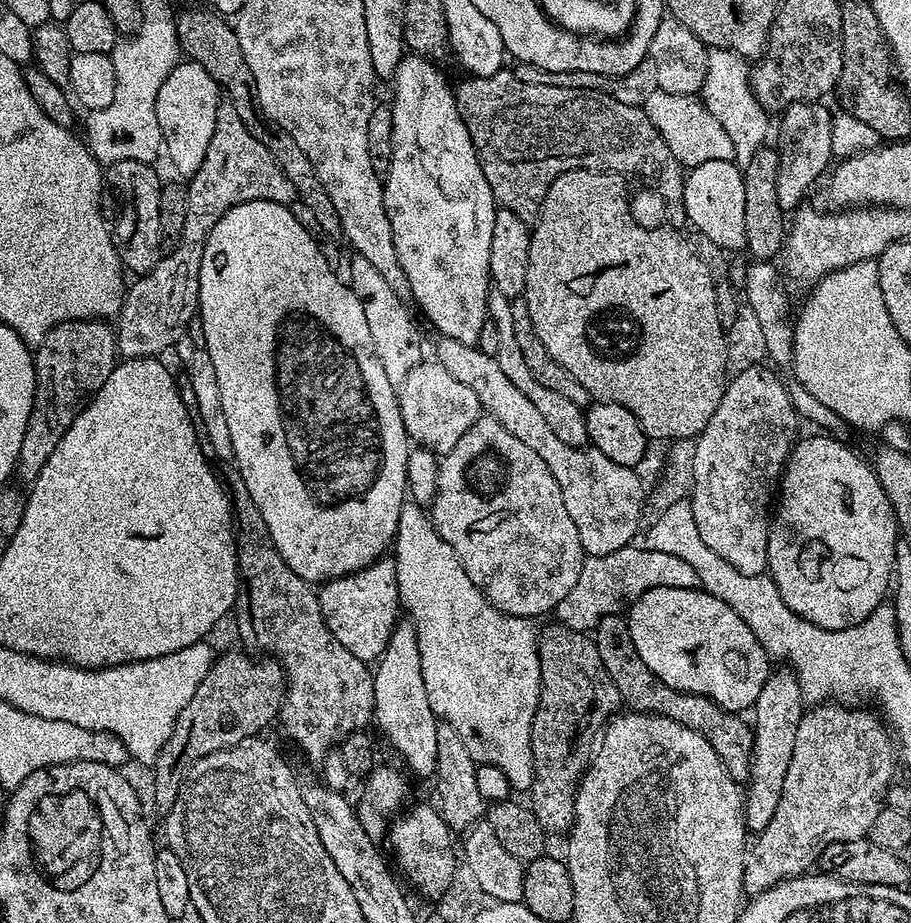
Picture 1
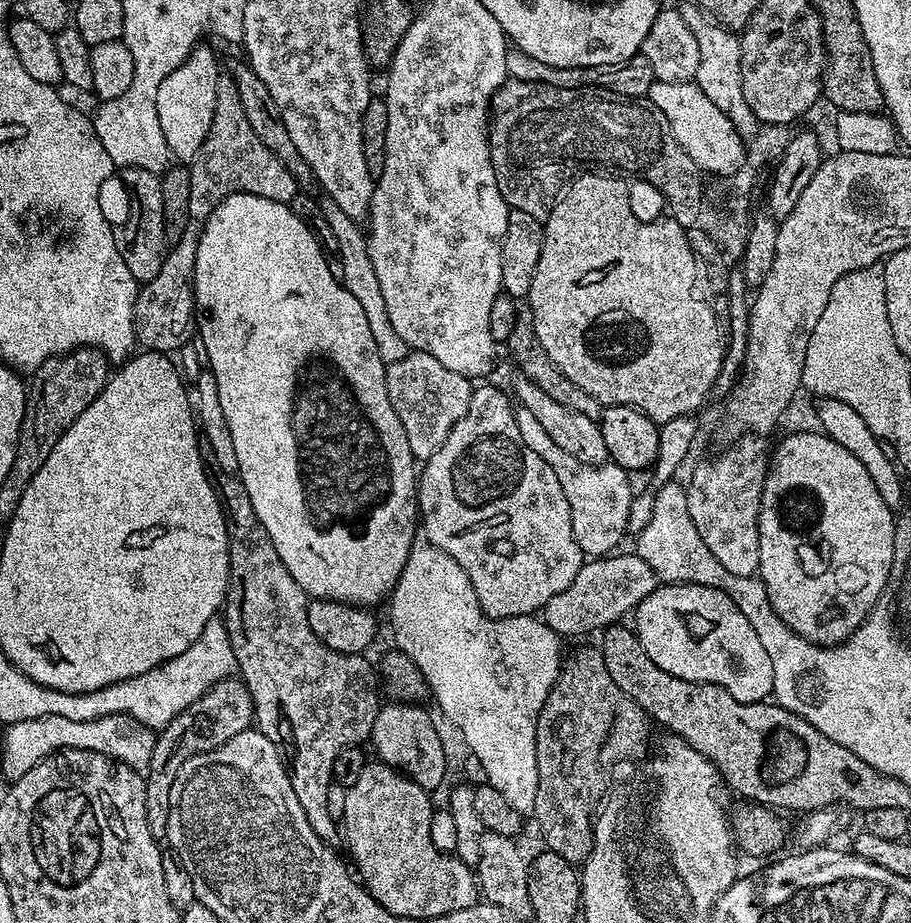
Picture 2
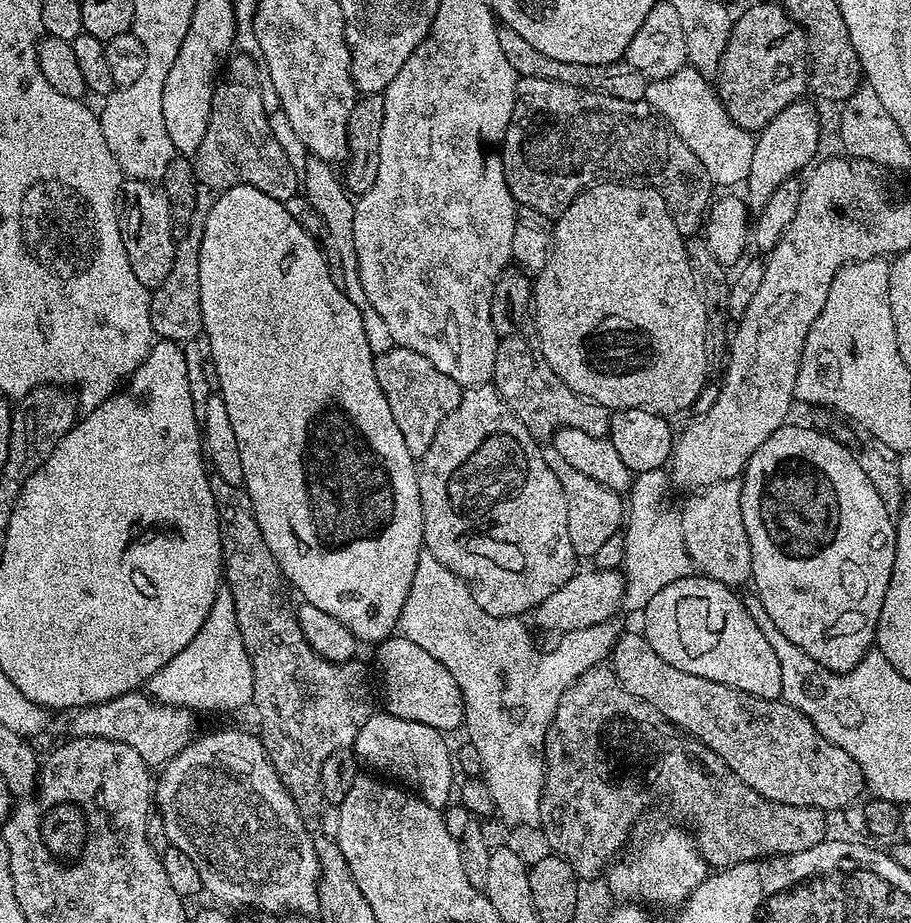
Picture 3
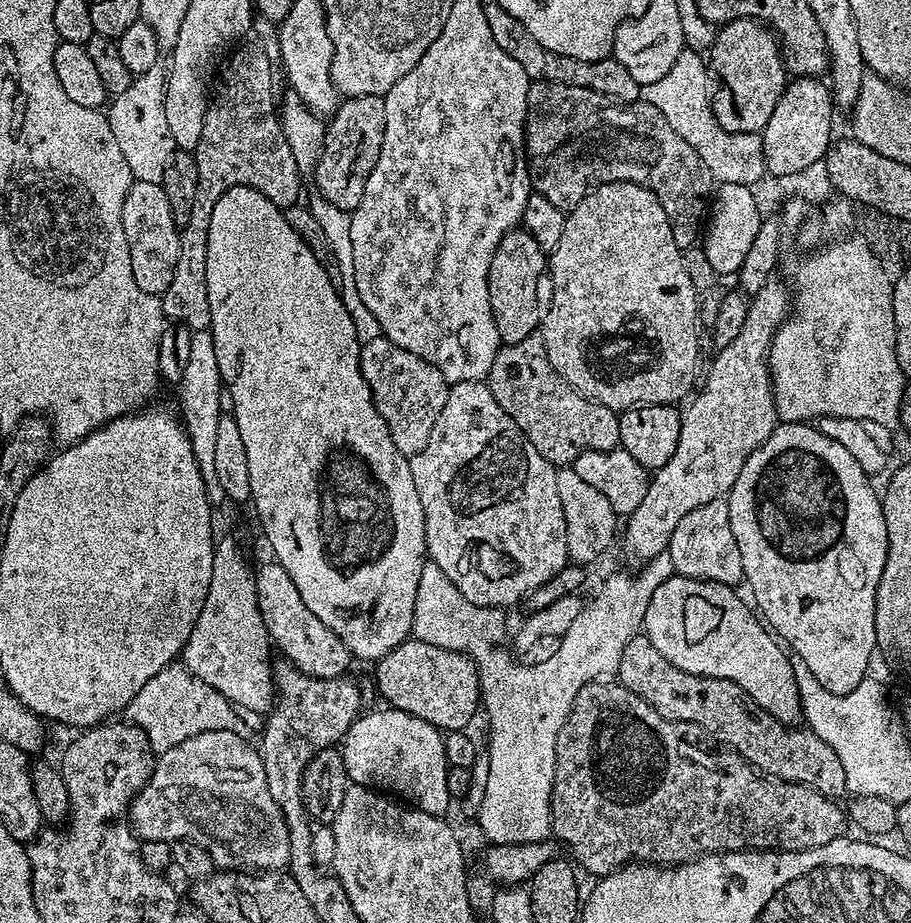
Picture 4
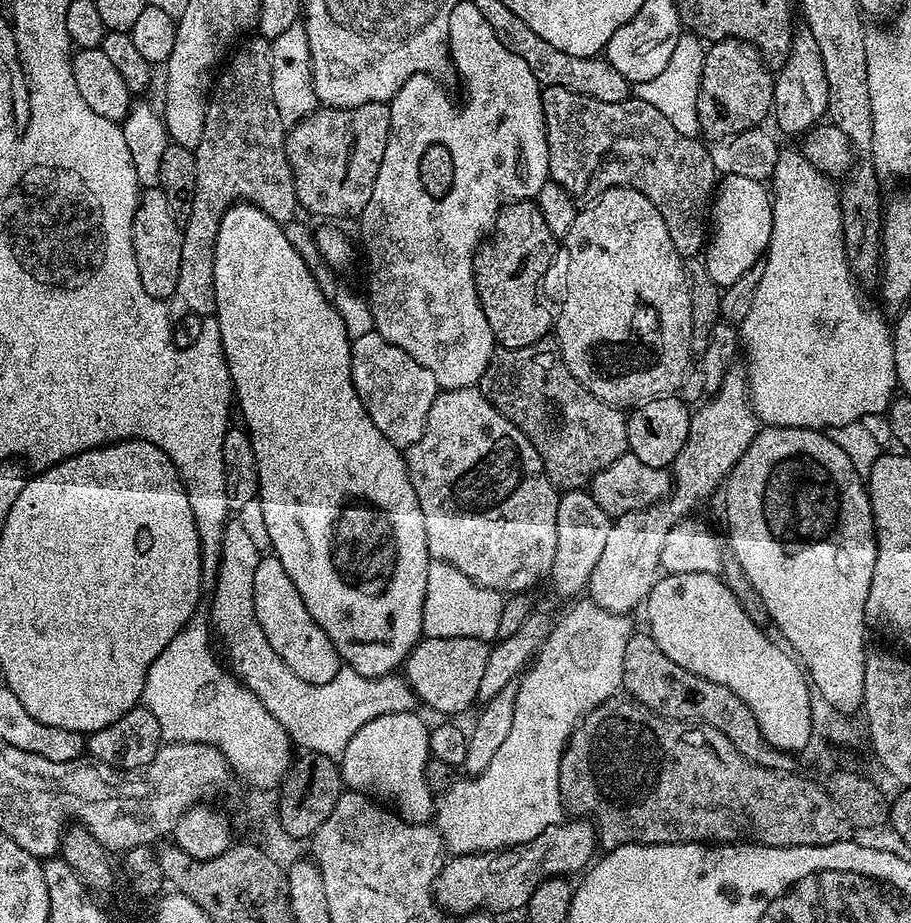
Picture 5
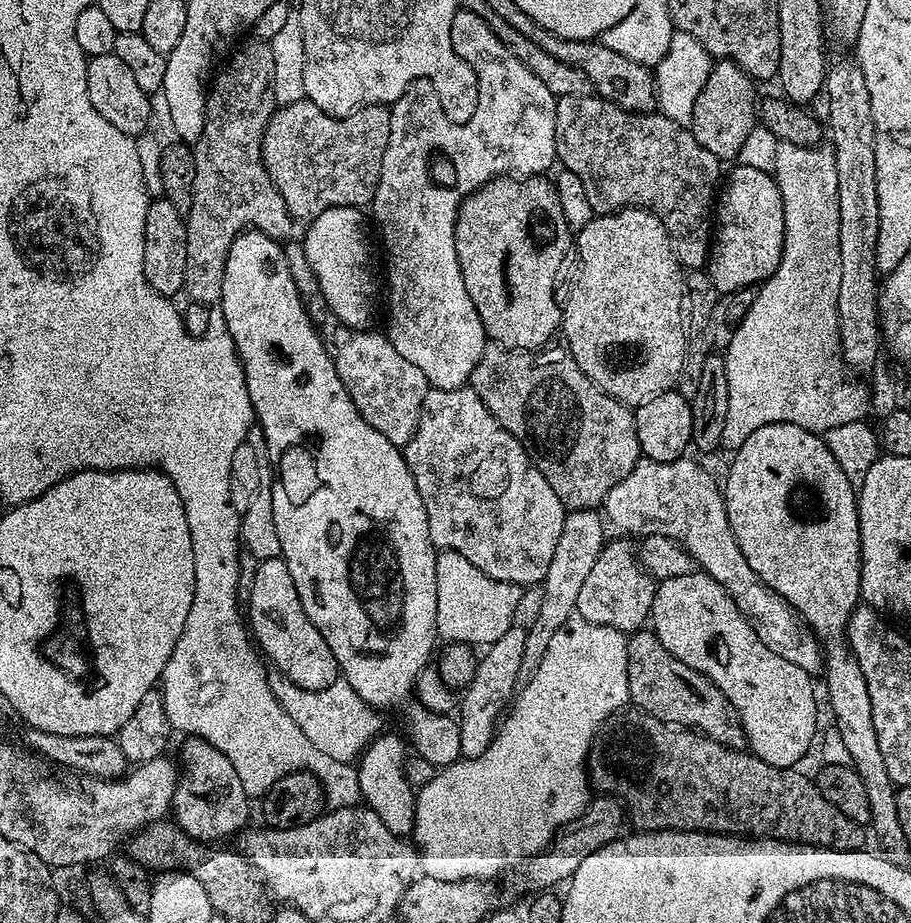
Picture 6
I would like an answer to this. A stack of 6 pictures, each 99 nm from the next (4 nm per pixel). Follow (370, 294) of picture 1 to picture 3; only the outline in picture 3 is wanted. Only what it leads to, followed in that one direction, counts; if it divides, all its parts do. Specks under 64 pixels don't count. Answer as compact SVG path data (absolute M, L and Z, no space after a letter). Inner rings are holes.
M309 155L307 159L308 165L302 168L302 196L304 192L309 206L316 211L317 218L324 223L324 228L328 231L328 240L332 243L337 258L340 259L340 272L344 275L342 287L350 298L350 302L354 302L354 306L358 306L358 314L362 314L362 326L366 330L366 342L370 342L372 355L378 357L384 352L389 352L394 345L386 322L382 322L382 318L378 318L378 310L374 310L374 306L370 306L370 298L366 298L366 290L362 290L362 282L358 274L358 258L354 254L354 210L356 205L333 165L327 164L314 155Z

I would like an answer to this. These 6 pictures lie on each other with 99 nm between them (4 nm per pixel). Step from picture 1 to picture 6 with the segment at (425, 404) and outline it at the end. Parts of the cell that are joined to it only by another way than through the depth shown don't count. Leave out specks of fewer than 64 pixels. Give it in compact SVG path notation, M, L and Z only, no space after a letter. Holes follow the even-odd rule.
M357 331L349 335L352 337L340 349L335 349L338 378L342 378L346 394L350 394L354 406L358 406L358 414L362 414L362 418L366 418L378 434L390 438L396 448L403 450L416 432L422 412L422 398L426 398L430 385L426 374L394 350L383 331L372 331Z

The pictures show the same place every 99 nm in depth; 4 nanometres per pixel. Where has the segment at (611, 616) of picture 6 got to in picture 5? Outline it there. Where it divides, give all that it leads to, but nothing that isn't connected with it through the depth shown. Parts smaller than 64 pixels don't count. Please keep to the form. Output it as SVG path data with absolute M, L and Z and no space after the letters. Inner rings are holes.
M728 371L726 378L722 378L720 389L707 399L700 409L692 412L686 446L682 446L678 458L670 465L670 475L674 481L672 491L648 508L622 514L612 521L602 558L598 558L598 566L594 566L594 574L590 574L586 589L587 599L602 606L602 610L632 614L639 604L641 607L647 601L662 572L660 555L666 546L666 534L670 534L675 524L691 517L695 513L692 511L716 487L719 489L727 481L738 458L742 458L750 442L754 442L758 421L743 371Z

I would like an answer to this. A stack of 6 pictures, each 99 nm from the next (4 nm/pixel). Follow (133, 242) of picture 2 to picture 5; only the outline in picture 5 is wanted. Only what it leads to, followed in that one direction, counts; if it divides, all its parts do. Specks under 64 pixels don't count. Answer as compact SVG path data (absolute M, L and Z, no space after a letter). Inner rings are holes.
M159 186L144 188L139 193L132 227L134 258L136 259L136 279L142 282L144 295L168 302L176 295L178 269L182 266L182 242L184 233L181 221L170 214L166 194Z

